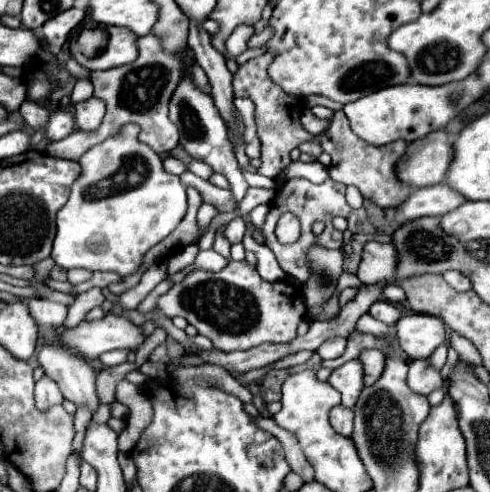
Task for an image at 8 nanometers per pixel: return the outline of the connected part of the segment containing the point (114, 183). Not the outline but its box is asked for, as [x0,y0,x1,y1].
[51,124,187,276]

